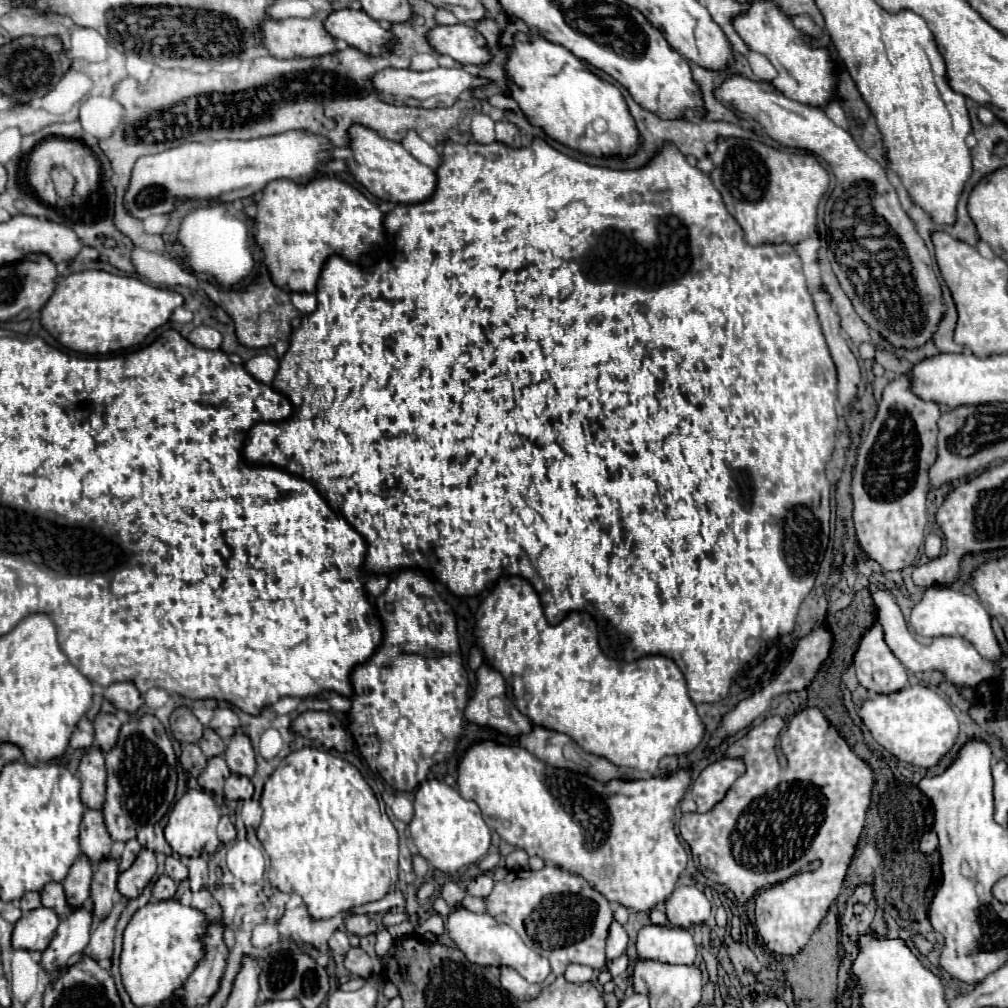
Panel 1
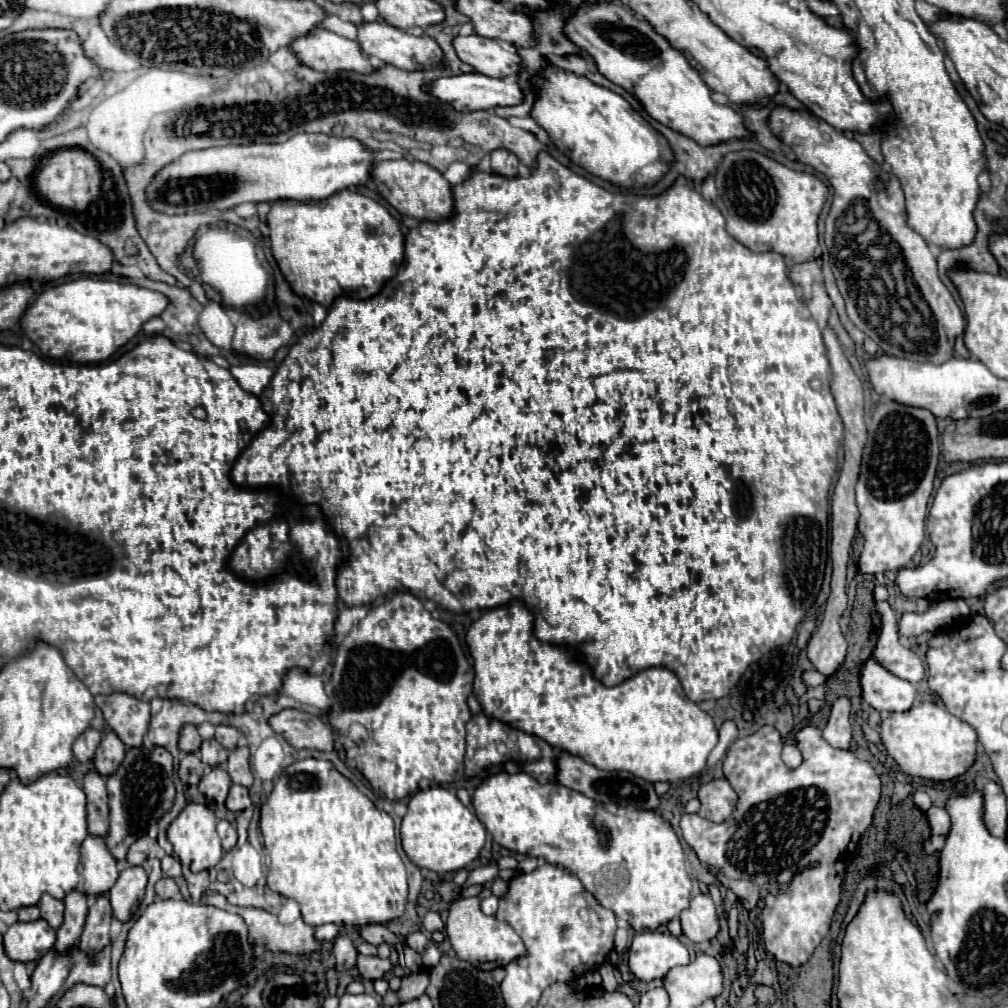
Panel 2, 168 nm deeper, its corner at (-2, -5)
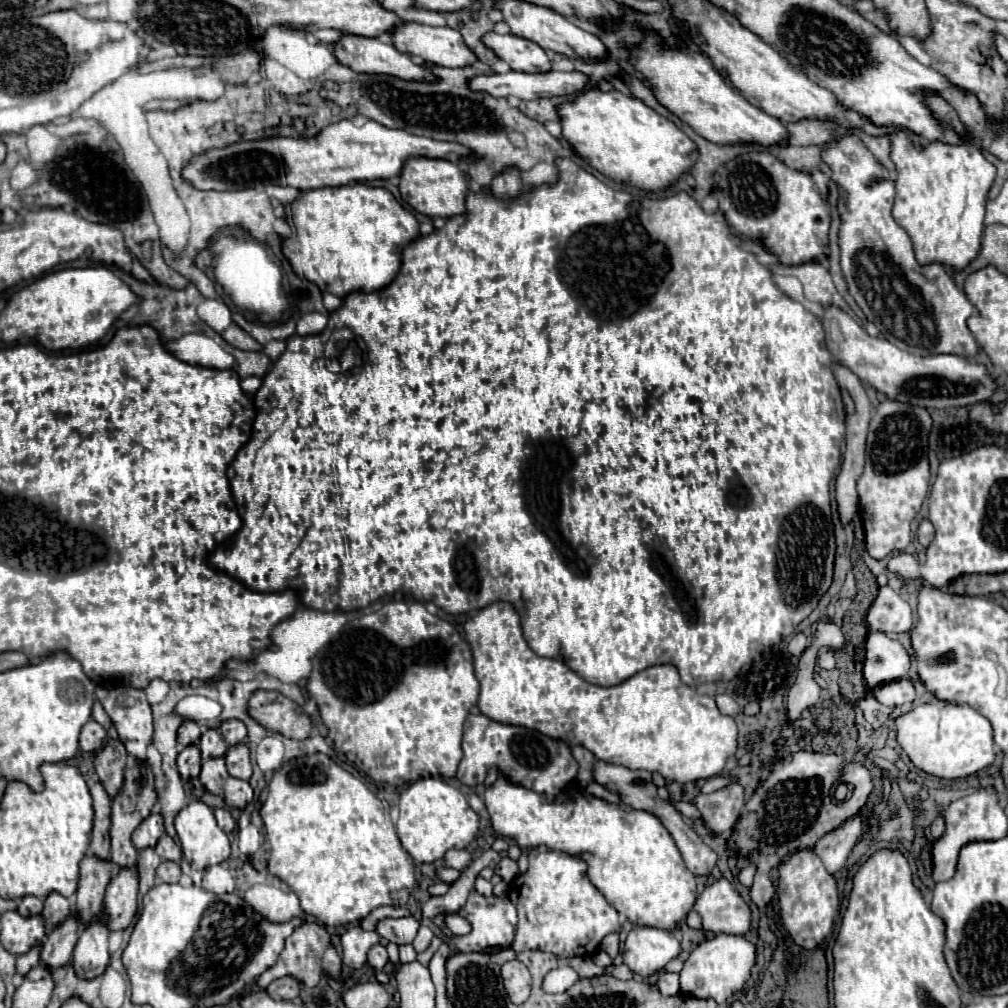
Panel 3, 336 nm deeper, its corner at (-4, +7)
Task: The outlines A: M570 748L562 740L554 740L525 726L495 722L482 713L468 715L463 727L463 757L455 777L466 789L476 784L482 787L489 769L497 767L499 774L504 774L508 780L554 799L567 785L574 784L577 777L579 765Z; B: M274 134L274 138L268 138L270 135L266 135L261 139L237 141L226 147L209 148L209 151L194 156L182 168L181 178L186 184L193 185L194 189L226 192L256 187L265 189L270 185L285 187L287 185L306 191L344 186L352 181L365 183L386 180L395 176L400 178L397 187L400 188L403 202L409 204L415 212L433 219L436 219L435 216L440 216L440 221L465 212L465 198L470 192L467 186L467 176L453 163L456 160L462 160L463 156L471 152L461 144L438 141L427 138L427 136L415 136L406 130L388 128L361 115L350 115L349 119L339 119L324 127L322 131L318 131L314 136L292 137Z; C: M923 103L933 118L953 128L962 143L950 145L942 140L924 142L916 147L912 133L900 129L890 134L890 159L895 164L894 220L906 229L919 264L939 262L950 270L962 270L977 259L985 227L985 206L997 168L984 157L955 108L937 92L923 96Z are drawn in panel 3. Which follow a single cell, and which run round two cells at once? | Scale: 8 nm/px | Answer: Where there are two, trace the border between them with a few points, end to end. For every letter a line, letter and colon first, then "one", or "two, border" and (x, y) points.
A: one
B: two, border (453, 162), (448, 159), (428, 157), (426, 155), (412, 155), (403, 162), (399, 176)
C: one

